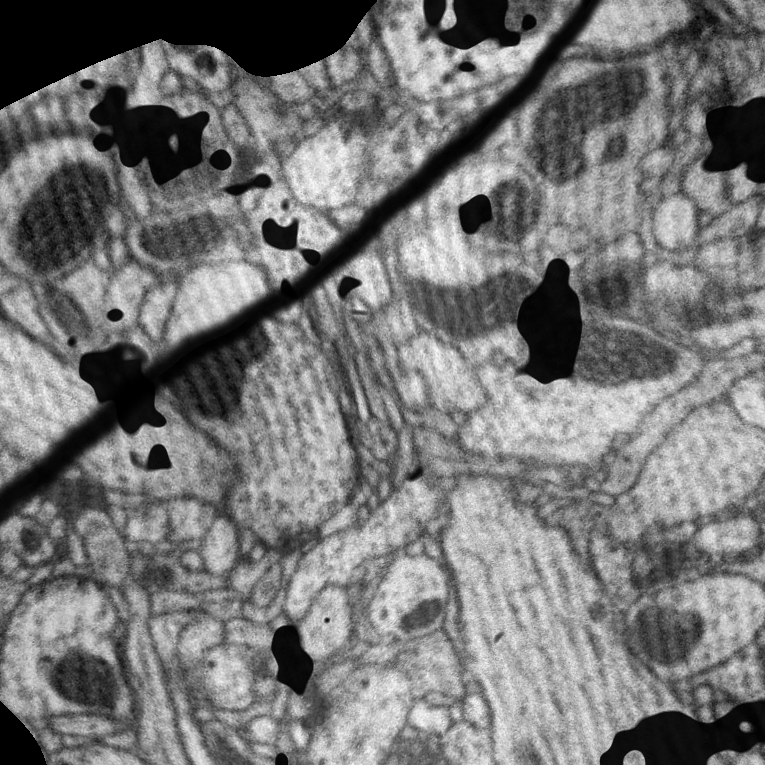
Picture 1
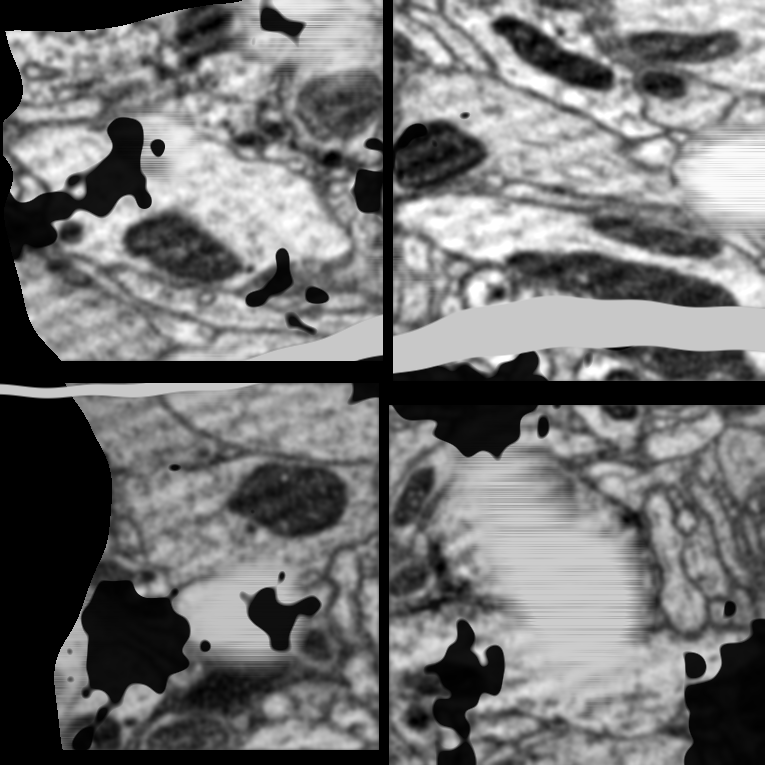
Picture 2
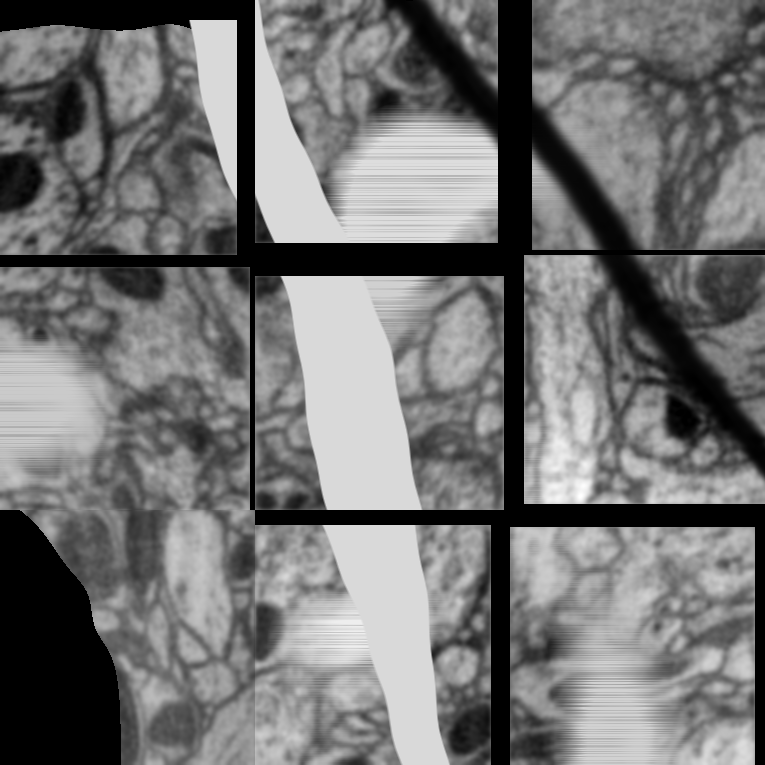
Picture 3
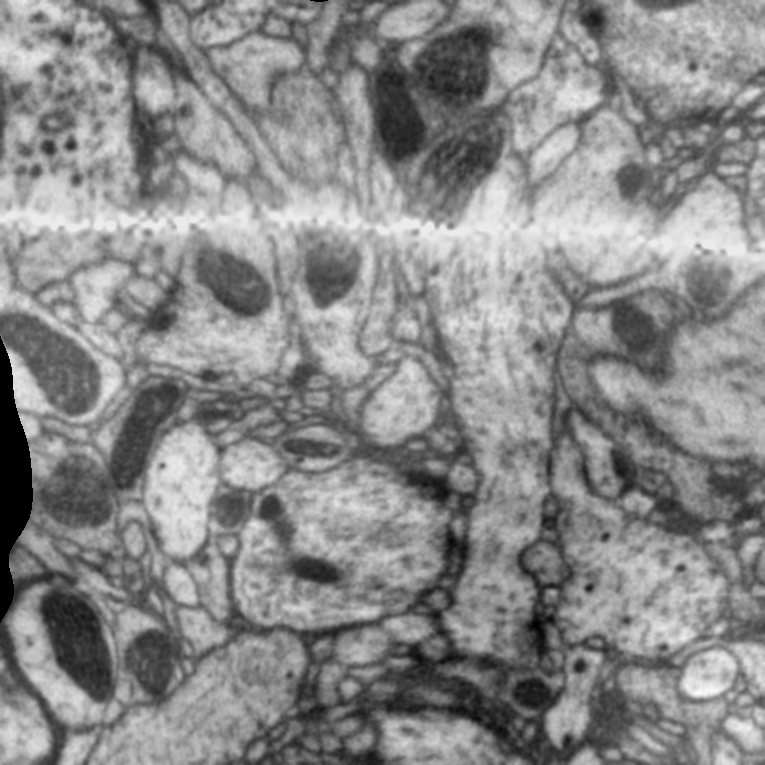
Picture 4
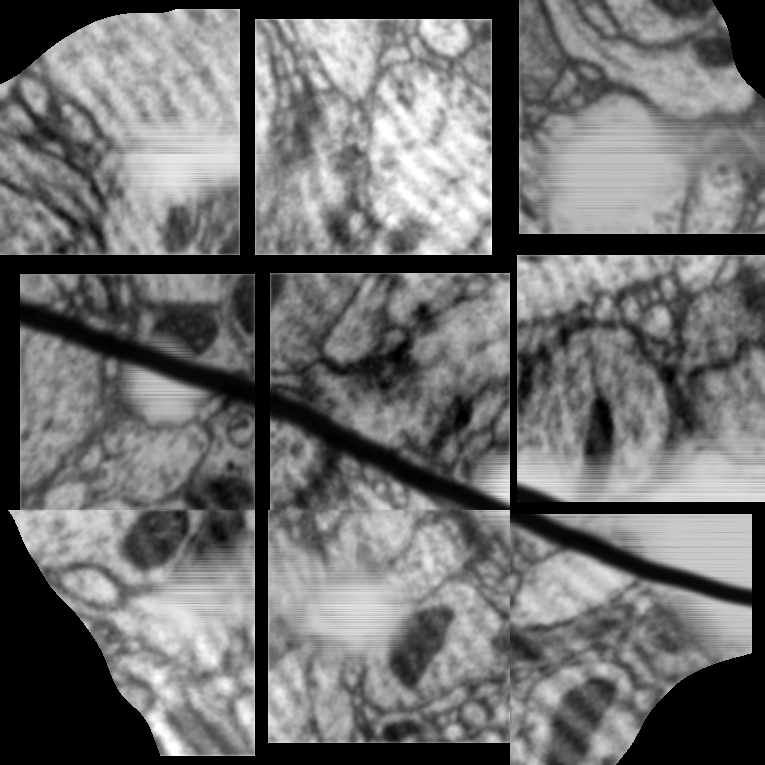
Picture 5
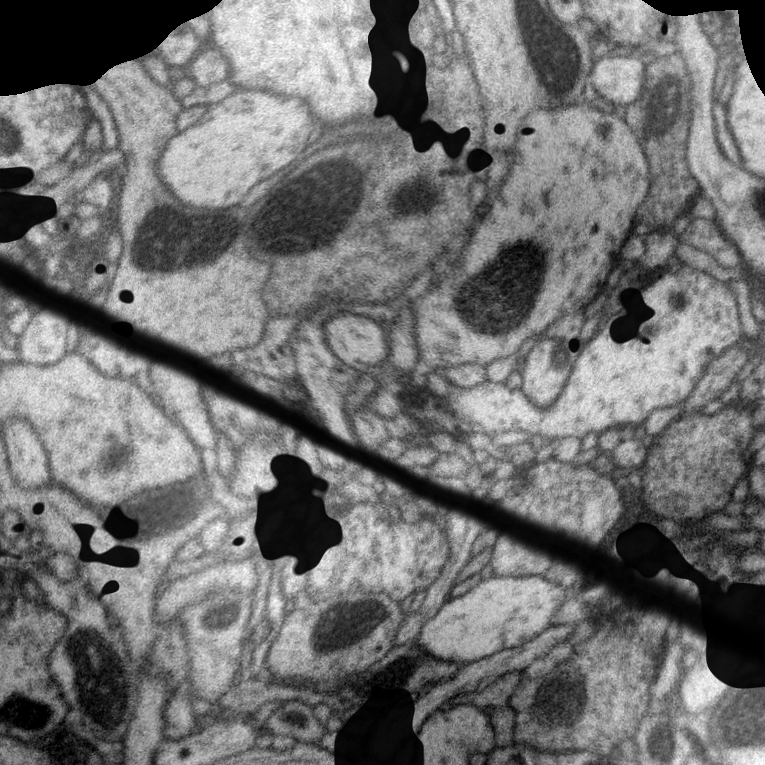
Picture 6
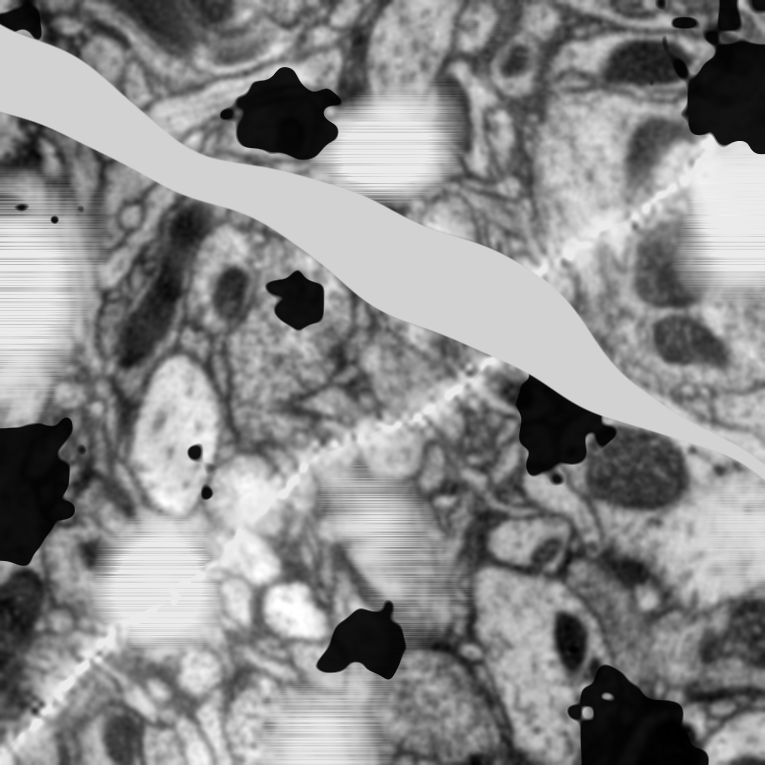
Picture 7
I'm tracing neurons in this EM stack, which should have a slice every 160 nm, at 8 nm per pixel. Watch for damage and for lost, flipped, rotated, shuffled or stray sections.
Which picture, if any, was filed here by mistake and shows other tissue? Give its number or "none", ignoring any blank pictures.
2

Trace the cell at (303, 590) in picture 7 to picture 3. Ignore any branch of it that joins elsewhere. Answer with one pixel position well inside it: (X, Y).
(190, 651)

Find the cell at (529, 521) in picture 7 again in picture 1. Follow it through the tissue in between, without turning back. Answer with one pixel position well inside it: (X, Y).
(325, 627)

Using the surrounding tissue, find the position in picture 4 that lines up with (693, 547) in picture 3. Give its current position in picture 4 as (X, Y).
(634, 586)

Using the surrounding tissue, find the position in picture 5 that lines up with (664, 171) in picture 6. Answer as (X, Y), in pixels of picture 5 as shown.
(543, 58)

